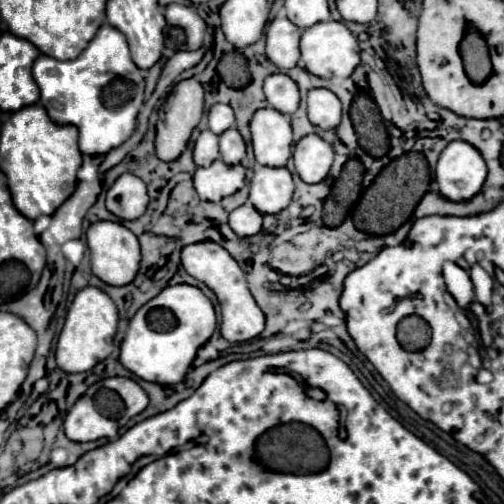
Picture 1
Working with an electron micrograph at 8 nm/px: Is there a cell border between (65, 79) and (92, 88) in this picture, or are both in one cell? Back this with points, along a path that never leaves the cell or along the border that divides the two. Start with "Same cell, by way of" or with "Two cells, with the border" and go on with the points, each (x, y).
Same cell, by way of (77, 88)

